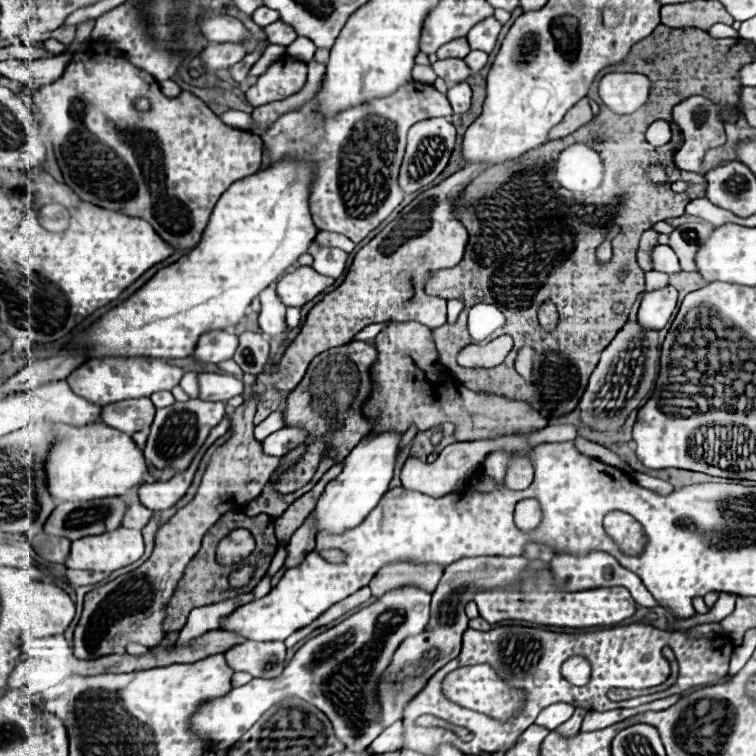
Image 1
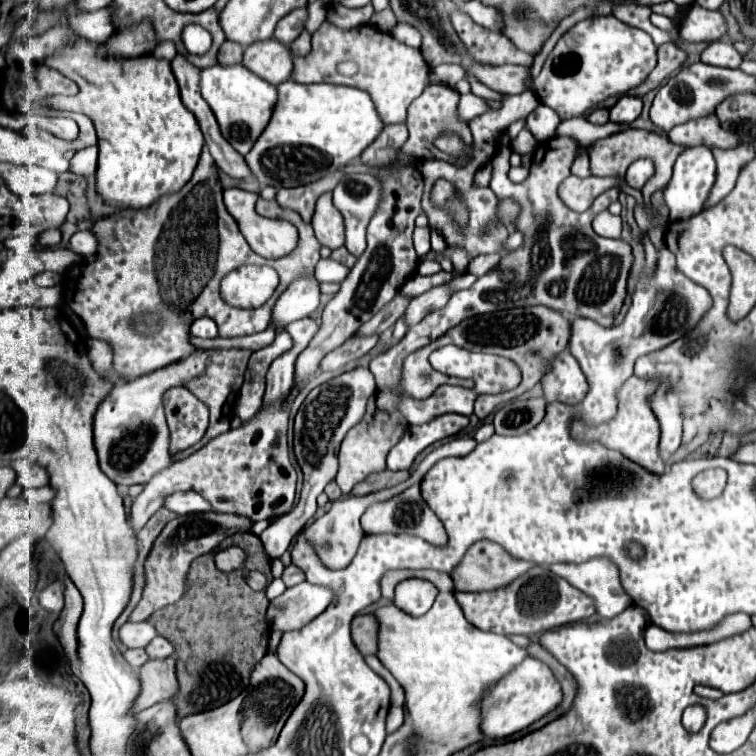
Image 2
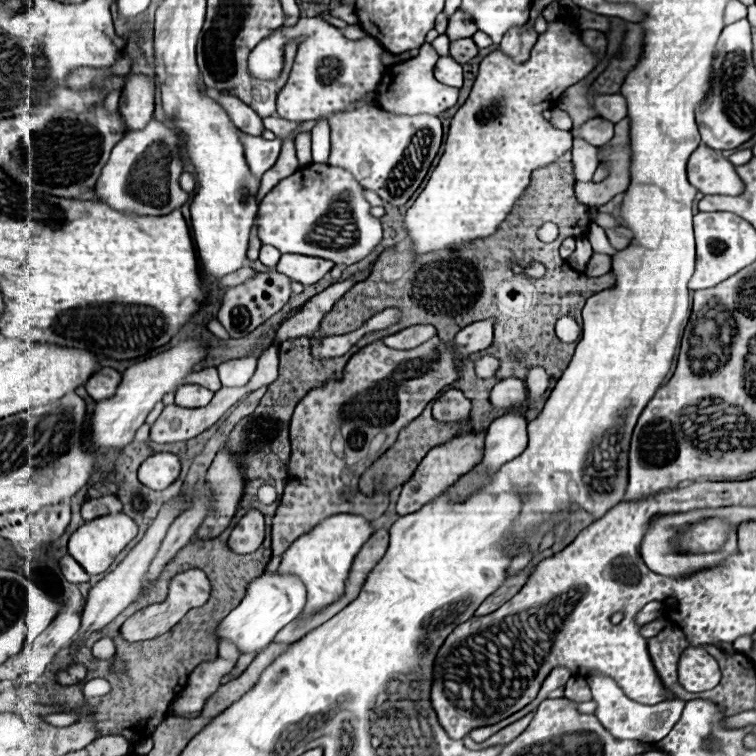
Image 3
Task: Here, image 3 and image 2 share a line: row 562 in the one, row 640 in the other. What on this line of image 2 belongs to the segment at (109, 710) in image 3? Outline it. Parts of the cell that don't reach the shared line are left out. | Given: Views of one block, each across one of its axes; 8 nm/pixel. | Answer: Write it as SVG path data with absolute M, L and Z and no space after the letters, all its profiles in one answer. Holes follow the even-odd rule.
M238 532L232 534L230 538L226 538L216 550L196 558L190 564L190 572L186 576L186 592L184 596L166 606L160 608L158 612L154 612L148 622L156 628L156 632L160 636L164 636L166 640L170 640L174 644L176 650L176 676L178 676L178 692L176 696L172 696L172 704L176 706L176 714L188 716L188 714L196 714L196 712L204 712L204 710L212 710L216 706L226 704L228 700L232 700L234 696L238 696L250 682L250 672L256 666L258 660L262 660L262 656L266 654L266 646L268 646L268 636L270 636L270 626L266 624L266 608L268 608L268 598L264 592L254 592L244 578L240 576L240 570L234 572L220 572L214 564L214 556L222 546L238 546L244 550L246 560L244 560L244 570L260 570L270 578L270 558L264 554L262 542L258 536L250 534L250 532Z

